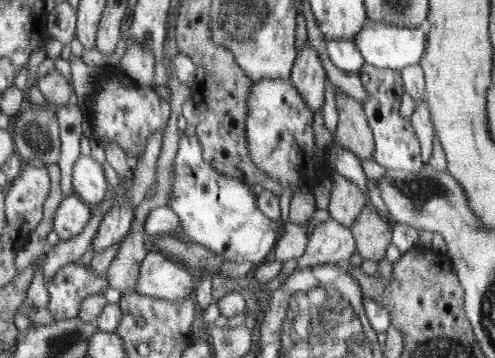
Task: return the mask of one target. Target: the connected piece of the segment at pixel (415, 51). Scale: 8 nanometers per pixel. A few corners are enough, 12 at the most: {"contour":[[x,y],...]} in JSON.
{"contour":[[365,21],[355,46],[374,68],[420,64],[429,24]]}

